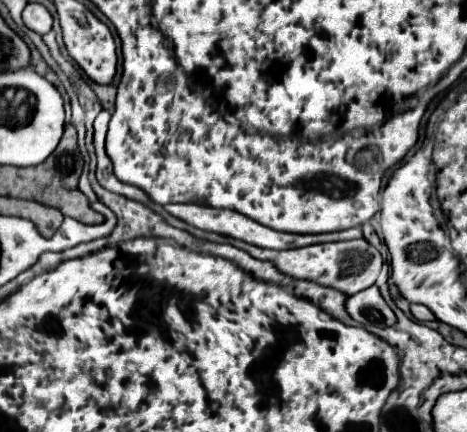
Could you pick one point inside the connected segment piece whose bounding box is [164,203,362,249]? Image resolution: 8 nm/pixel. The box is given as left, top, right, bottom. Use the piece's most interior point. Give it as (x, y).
(229, 223)

